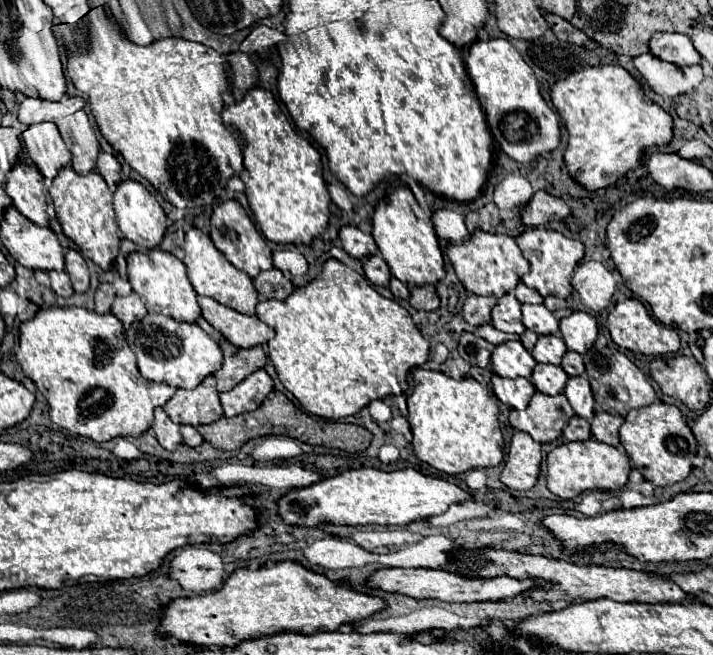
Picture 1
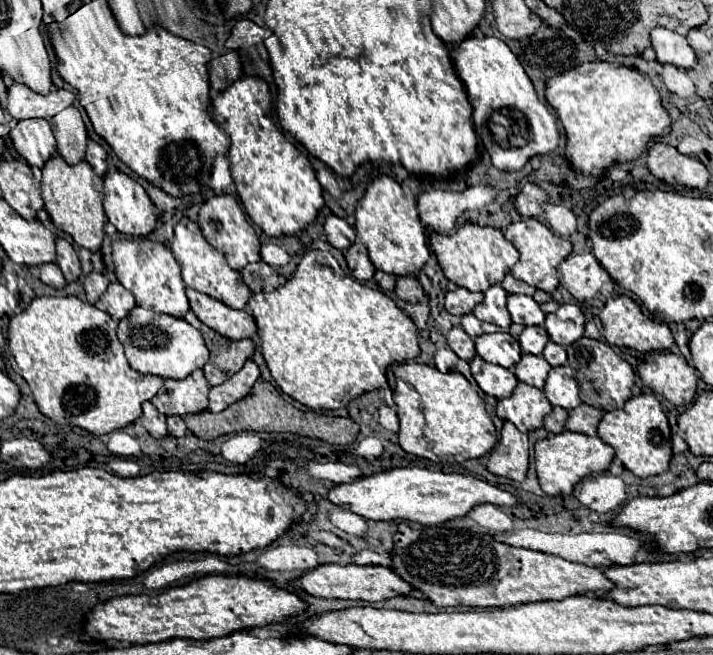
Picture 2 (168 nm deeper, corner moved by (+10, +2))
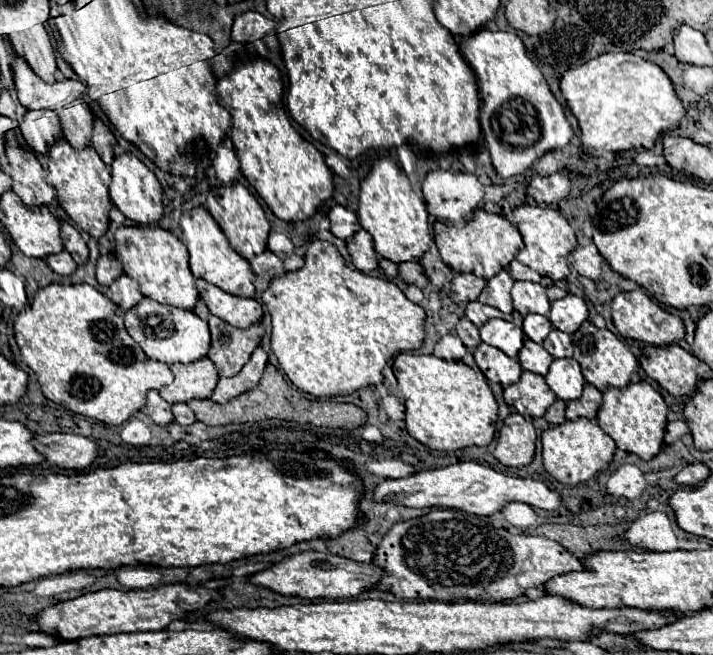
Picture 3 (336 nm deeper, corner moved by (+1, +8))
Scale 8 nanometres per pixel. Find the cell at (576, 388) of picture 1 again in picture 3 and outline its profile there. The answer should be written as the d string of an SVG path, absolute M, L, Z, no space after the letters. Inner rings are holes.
M553 359L545 381L563 401L579 399L585 385L585 377L581 375L581 367L575 359Z

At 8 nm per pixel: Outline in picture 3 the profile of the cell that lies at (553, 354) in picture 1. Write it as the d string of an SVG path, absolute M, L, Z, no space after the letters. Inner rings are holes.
M535 313L525 315L523 317L523 331L531 341L543 343L545 337L549 335L549 331L551 331L551 323L549 323L549 319L545 315L535 315Z

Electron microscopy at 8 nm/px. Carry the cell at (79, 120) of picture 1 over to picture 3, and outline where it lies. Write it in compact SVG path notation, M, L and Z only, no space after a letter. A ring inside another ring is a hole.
M77 99L69 107L63 107L57 111L57 115L63 127L63 135L73 149L83 149L91 143L93 115L83 99Z

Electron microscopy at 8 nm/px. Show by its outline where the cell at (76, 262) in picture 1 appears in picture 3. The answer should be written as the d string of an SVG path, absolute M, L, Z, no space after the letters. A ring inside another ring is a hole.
M61 223L61 239L63 239L65 249L75 259L75 263L83 265L87 261L87 257L89 257L89 249L87 249L83 237L79 235L79 231L71 223Z

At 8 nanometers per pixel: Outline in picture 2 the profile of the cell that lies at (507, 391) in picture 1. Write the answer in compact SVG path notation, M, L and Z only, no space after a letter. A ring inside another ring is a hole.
M474 357L470 361L470 371L472 371L472 377L476 379L476 383L480 385L480 389L486 395L496 397L496 399L510 397L518 385L518 379L510 369L486 363L480 357Z

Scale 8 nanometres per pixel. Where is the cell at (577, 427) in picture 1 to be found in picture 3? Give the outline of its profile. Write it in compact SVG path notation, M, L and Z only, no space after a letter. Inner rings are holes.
M557 399L557 401L547 409L545 419L547 419L549 423L557 423L557 425L563 423L563 421L565 421L565 401Z

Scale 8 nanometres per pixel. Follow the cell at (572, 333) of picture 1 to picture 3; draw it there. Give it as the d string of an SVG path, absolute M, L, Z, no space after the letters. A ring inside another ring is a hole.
M567 293L563 299L557 299L551 303L551 311L549 311L549 321L553 323L553 327L557 327L559 331L565 333L573 333L581 327L581 323L589 317L587 305L581 297Z

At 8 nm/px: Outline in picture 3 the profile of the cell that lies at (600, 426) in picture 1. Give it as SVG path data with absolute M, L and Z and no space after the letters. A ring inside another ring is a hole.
M585 383L583 387L583 395L579 399L567 401L567 419L575 421L579 417L587 417L587 419L595 419L597 411L601 407L603 395L601 391L597 391L597 387Z

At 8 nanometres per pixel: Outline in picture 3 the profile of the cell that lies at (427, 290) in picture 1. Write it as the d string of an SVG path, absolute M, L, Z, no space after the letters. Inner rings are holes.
M405 261L405 263L401 263L399 265L399 277L405 283L413 283L413 285L417 285L421 289L427 285L427 277L425 277L425 271L419 265L419 261Z

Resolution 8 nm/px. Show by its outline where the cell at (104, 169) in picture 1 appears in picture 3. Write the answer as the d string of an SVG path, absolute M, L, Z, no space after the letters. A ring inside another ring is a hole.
M95 119L91 147L99 153L99 157L101 157L107 165L113 163L113 149L115 149L115 145L117 145L117 139L115 139L115 135L111 133L111 129L109 129L101 119Z

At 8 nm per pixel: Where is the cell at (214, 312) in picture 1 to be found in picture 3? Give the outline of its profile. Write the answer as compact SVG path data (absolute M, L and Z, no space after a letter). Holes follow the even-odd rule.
M197 279L197 289L209 311L229 325L247 329L253 323L259 323L263 317L263 307L257 299L245 299L225 293L223 289L207 283L205 279Z

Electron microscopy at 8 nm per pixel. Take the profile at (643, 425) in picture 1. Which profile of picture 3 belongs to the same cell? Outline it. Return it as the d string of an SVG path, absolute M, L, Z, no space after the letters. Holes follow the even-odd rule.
M629 383L623 389L607 387L603 391L603 403L597 413L597 425L615 441L615 445L623 451L635 453L641 459L651 459L663 447L663 435L667 425L667 405L659 391L655 391L649 383Z

